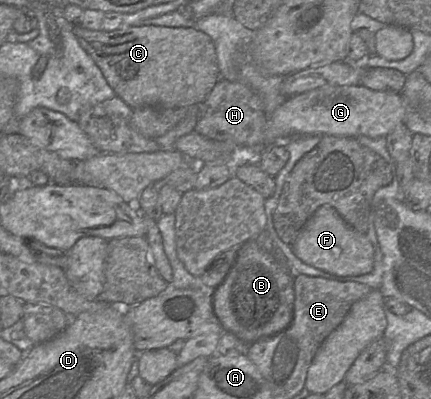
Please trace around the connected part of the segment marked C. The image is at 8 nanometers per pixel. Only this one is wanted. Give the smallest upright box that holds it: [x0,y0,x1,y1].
[73,25,220,108]

